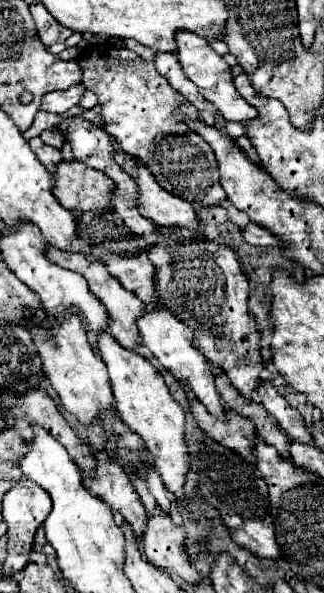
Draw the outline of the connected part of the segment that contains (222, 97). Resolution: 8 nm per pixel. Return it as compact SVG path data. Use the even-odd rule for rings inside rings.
M177 32L177 44L179 44L179 52L177 58L183 66L185 76L199 88L199 92L203 94L205 100L213 102L215 108L223 114L225 120L229 122L247 122L257 118L257 110L253 110L251 104L247 104L241 94L235 90L233 84L233 76L231 76L231 66L209 46L207 40L203 40L201 36L193 34L193 32Z

